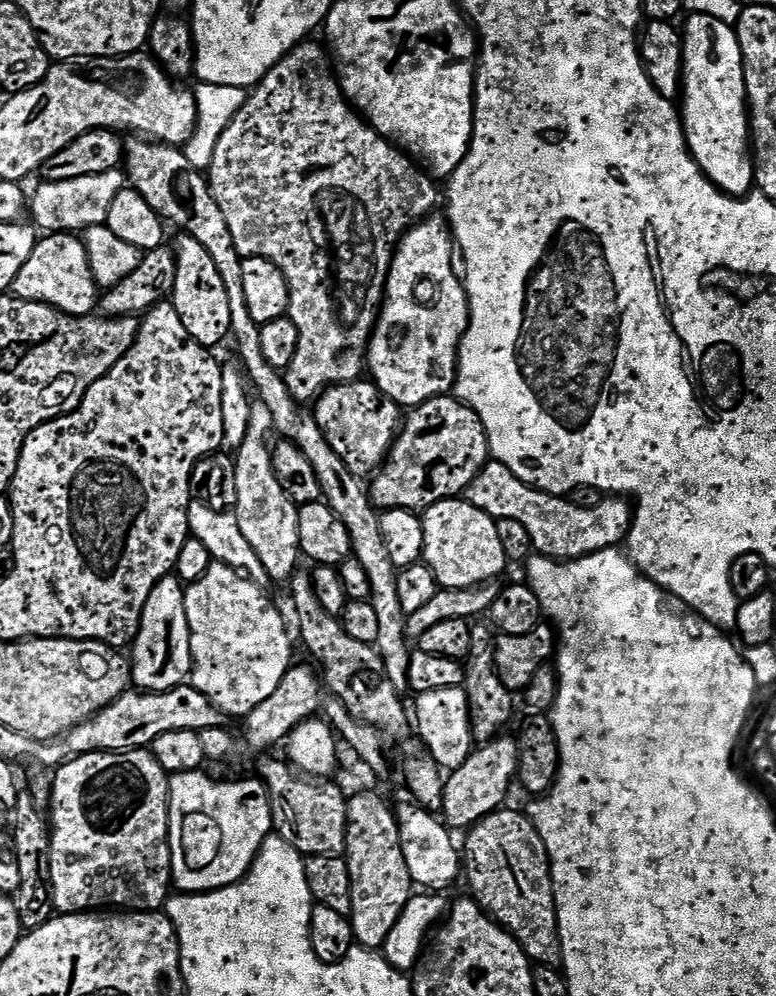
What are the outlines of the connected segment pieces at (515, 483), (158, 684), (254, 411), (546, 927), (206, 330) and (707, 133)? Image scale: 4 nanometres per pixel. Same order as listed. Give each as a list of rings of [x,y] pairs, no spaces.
[[[489,459],[484,465],[474,482],[470,482],[466,493],[468,503],[493,520],[514,518],[514,522],[526,526],[533,549],[552,560],[577,560],[625,543],[634,511],[633,505],[625,497],[612,494],[600,498],[597,504],[588,505],[571,504],[564,498],[563,495],[543,492],[530,486],[528,481],[518,478],[504,464],[494,459]]]
[[[169,574],[156,583],[150,598],[146,598],[140,629],[130,645],[131,683],[141,692],[168,692],[191,677],[190,622],[186,622],[184,590],[180,577]]]
[[[253,401],[250,412],[250,425],[243,444],[234,454],[237,475],[238,502],[235,514],[246,542],[265,567],[271,581],[284,583],[295,575],[301,557],[298,538],[299,507],[285,492],[273,469],[271,445],[266,438],[274,430],[273,415],[262,401]]]
[[[505,806],[472,825],[467,833],[468,841],[462,844],[462,860],[466,865],[466,880],[472,887],[471,895],[477,904],[497,920],[524,947],[528,959],[540,966],[556,966],[560,959],[560,931],[558,914],[554,902],[552,867],[546,854],[546,846],[534,826],[534,822],[523,811],[511,812]]]
[[[180,234],[174,243],[176,253],[176,281],[172,287],[170,302],[178,310],[182,318],[182,326],[201,346],[209,350],[216,350],[216,347],[229,339],[231,326],[231,312],[229,299],[226,294],[225,283],[218,274],[218,267],[206,252],[202,243],[190,235]]]
[[[693,11],[691,15],[692,17],[682,24],[684,70],[678,111],[680,119],[684,122],[684,136],[688,139],[688,149],[692,151],[692,157],[714,187],[728,196],[746,196],[753,191],[756,169],[750,143],[750,109],[744,81],[742,46],[738,42],[733,25],[722,22],[705,12]]]

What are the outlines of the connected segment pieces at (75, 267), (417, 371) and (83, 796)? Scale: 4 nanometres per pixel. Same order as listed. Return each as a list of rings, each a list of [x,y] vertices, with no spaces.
[[[48,234],[37,239],[30,258],[18,270],[10,292],[20,300],[49,304],[71,316],[93,315],[98,304],[98,285],[90,270],[83,239],[76,234]]]
[[[433,214],[413,224],[392,253],[392,265],[384,287],[384,302],[378,309],[376,328],[368,343],[366,372],[373,384],[399,404],[411,410],[435,396],[453,391],[456,382],[456,363],[460,357],[460,343],[468,329],[468,295],[461,273],[452,265],[454,241],[445,217]]]
[[[151,751],[90,752],[78,755],[55,769],[50,801],[50,866],[46,877],[52,894],[52,906],[60,914],[88,914],[93,910],[131,910],[133,912],[160,912],[167,905],[172,882],[172,855],[168,845],[168,777]]]

